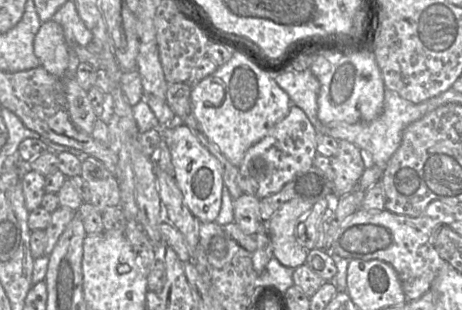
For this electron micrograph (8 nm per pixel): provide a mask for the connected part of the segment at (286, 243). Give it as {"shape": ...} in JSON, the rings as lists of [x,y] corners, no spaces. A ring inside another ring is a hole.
{"shape":[[[291,200],[275,211],[266,222],[273,257],[287,268],[295,269],[306,263],[309,251],[299,243],[296,227],[313,205],[302,200]]]}

